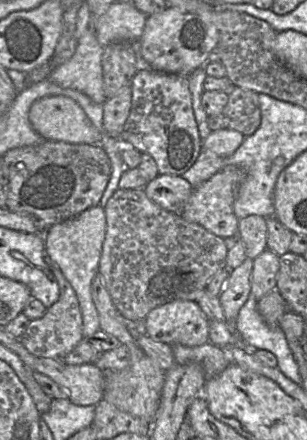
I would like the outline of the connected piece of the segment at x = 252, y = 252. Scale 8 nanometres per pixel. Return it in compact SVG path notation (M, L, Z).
M259 215L240 219L238 238L244 244L246 256L254 260L267 249L266 219Z

